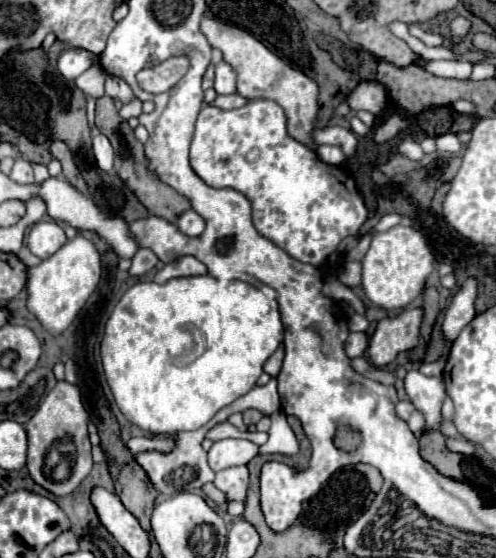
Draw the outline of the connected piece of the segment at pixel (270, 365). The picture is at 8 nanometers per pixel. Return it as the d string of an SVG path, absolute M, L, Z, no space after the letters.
M280 346L280 348L266 360L264 372L268 372L270 376L276 376L276 374L280 372L280 368L282 368L282 358L284 358L284 348Z

